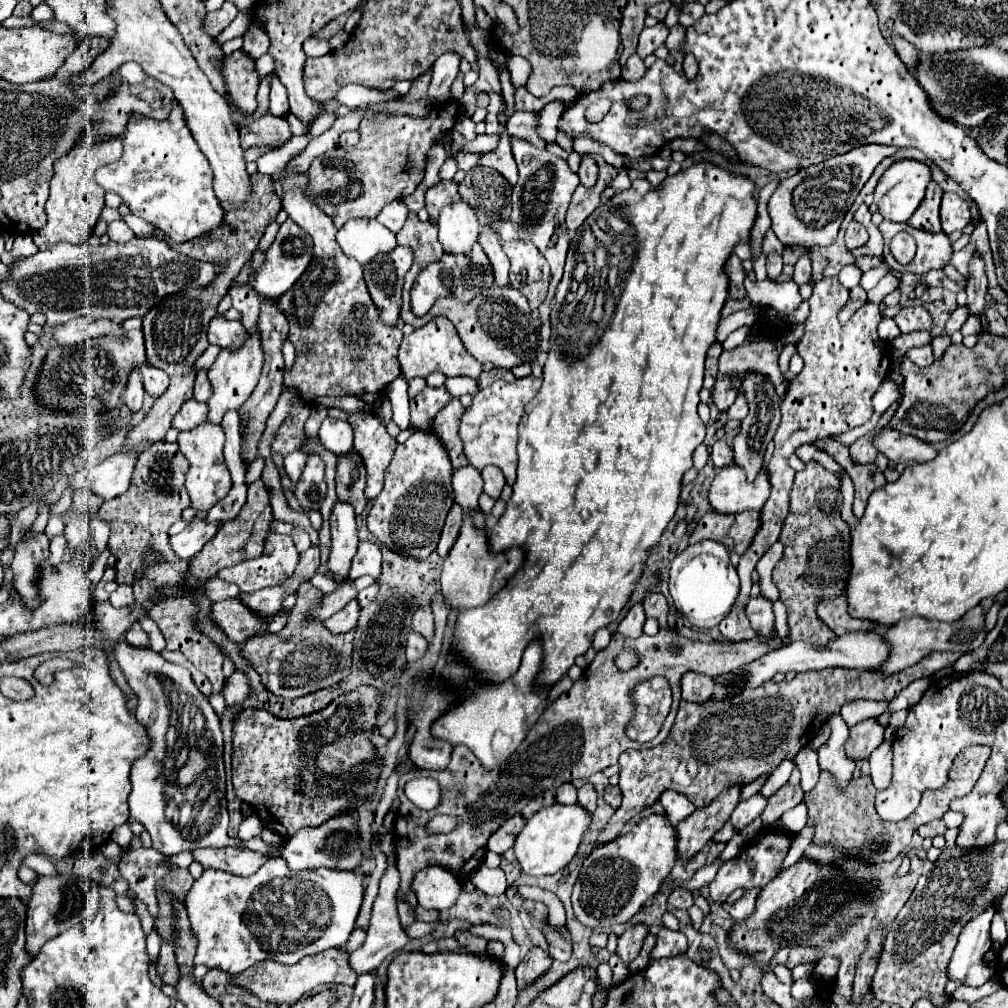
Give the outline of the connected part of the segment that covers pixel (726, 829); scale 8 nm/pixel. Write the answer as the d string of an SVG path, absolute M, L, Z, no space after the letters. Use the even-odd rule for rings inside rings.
M727 821L715 835L713 835L713 839L711 841L715 841L715 843L727 843L731 837L735 835L735 829L733 829L733 825L731 825L731 821Z

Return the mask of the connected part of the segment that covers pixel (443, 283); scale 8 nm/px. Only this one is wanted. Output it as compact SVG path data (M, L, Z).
M479 243L473 245L469 253L461 253L461 255L443 253L439 261L427 265L417 275L411 289L411 311L417 317L423 317L439 297L457 297L459 301L471 301L473 297L477 297L477 293L483 293L491 285L493 285L493 267Z

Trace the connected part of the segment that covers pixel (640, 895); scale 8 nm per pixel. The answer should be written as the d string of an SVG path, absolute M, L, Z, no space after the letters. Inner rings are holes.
M651 815L641 819L627 835L619 835L615 841L595 847L583 861L573 889L575 917L587 927L627 923L671 873L677 857L675 845L675 829L669 825L667 817Z

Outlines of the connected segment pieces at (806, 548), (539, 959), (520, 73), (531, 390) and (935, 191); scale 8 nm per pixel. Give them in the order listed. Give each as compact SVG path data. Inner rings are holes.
M809 461L803 471L795 473L789 495L789 513L783 521L779 541L785 545L783 559L773 569L773 583L779 589L779 599L787 607L789 639L827 645L833 633L823 625L815 613L821 597L835 597L845 593L845 579L849 575L849 525L841 519L839 507L843 495L837 475L823 469L821 463Z
M533 947L529 951L529 955L525 955L525 959L515 969L517 989L523 991L529 983L539 979L543 973L547 973L551 969L551 963L553 963L553 959L545 951L541 951L539 947Z
M507 55L507 65L509 65L509 73L511 73L511 83L513 87L523 87L527 83L527 77L531 73L531 65L527 59L517 57L517 55Z
M529 375L515 379L513 383L495 381L483 391L473 397L471 409L465 411L461 419L461 439L465 445L465 453L469 463L481 471L487 465L495 465L505 473L507 485L515 483L515 469L517 469L517 427L523 415L525 403L529 403L541 387L541 379Z
M931 181L927 185L925 199L921 201L921 205L917 207L917 211L911 215L911 219L907 223L915 229L923 229L923 231L931 231L931 233L941 231L941 225L939 225L941 197L943 197L943 189L935 181Z

